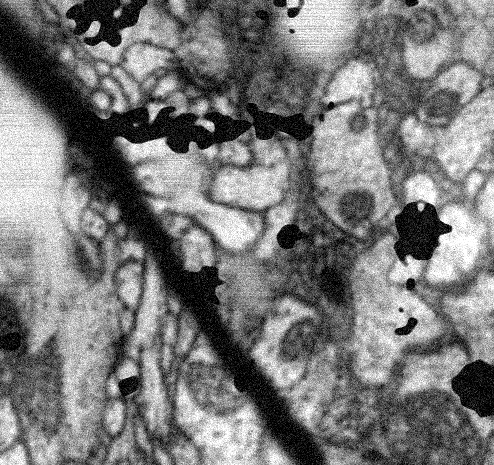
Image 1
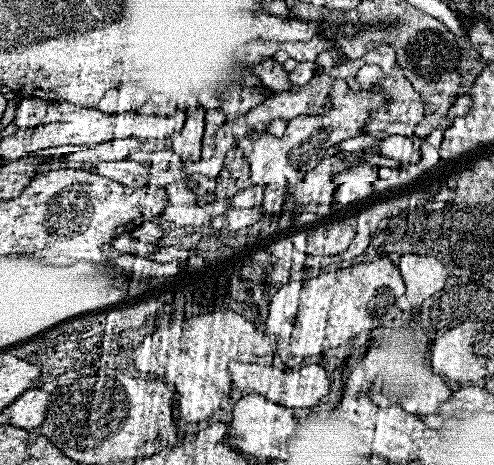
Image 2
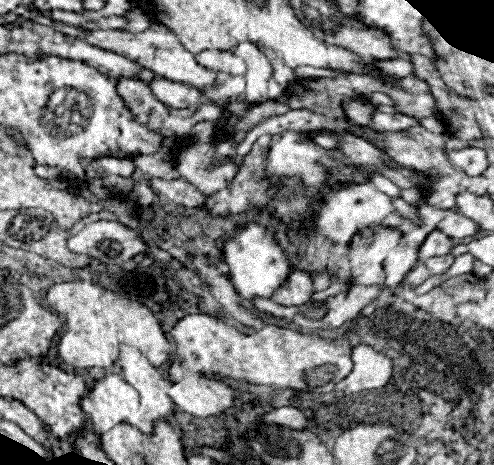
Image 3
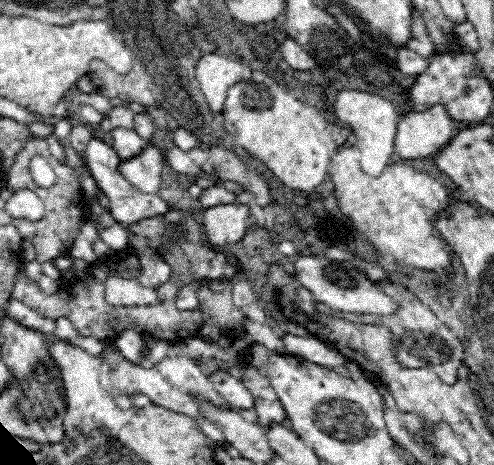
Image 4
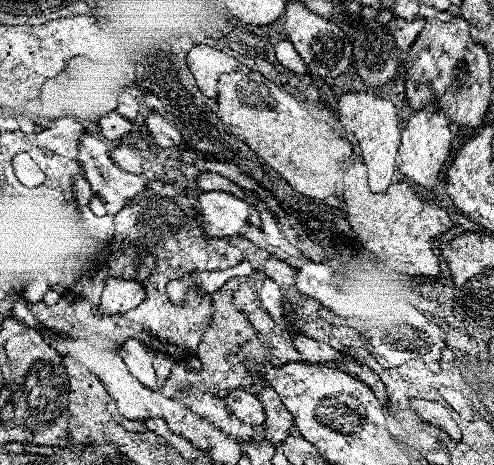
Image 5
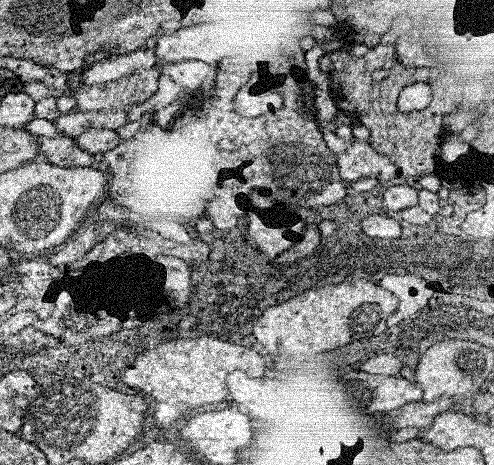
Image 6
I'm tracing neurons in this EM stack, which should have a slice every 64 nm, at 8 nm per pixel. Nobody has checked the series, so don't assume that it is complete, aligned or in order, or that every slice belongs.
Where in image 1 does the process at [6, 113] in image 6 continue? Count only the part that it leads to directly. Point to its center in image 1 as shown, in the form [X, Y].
[114, 418]

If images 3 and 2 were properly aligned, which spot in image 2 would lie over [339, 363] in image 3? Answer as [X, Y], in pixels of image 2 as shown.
[389, 282]

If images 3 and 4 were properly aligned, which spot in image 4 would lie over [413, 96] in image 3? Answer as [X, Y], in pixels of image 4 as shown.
[24, 282]

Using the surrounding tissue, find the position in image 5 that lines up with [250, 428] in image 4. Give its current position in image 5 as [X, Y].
[259, 440]

